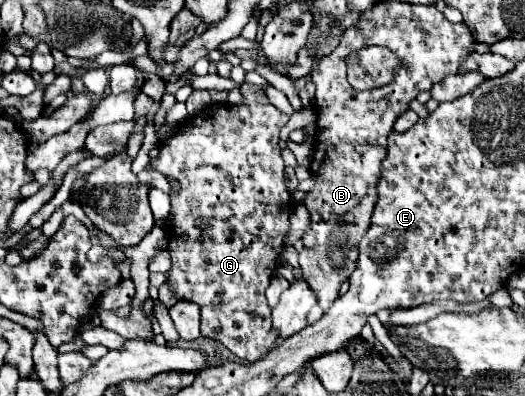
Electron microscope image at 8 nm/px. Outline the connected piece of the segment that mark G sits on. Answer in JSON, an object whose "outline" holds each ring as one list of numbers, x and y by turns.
{"outline":[[243,83,241,95,243,101,239,105,213,105,179,125,173,137,161,143,159,159,153,159,147,169,157,169,181,183,181,193,171,193,173,235,169,239,169,253,173,267,167,273,167,281,175,285,177,295,201,307,203,337,223,343,233,355,253,363,263,359,279,339,271,325,265,291,283,251,291,215,291,195,285,189,285,165,279,149,279,131,289,121,289,115,275,109,257,85]]}

